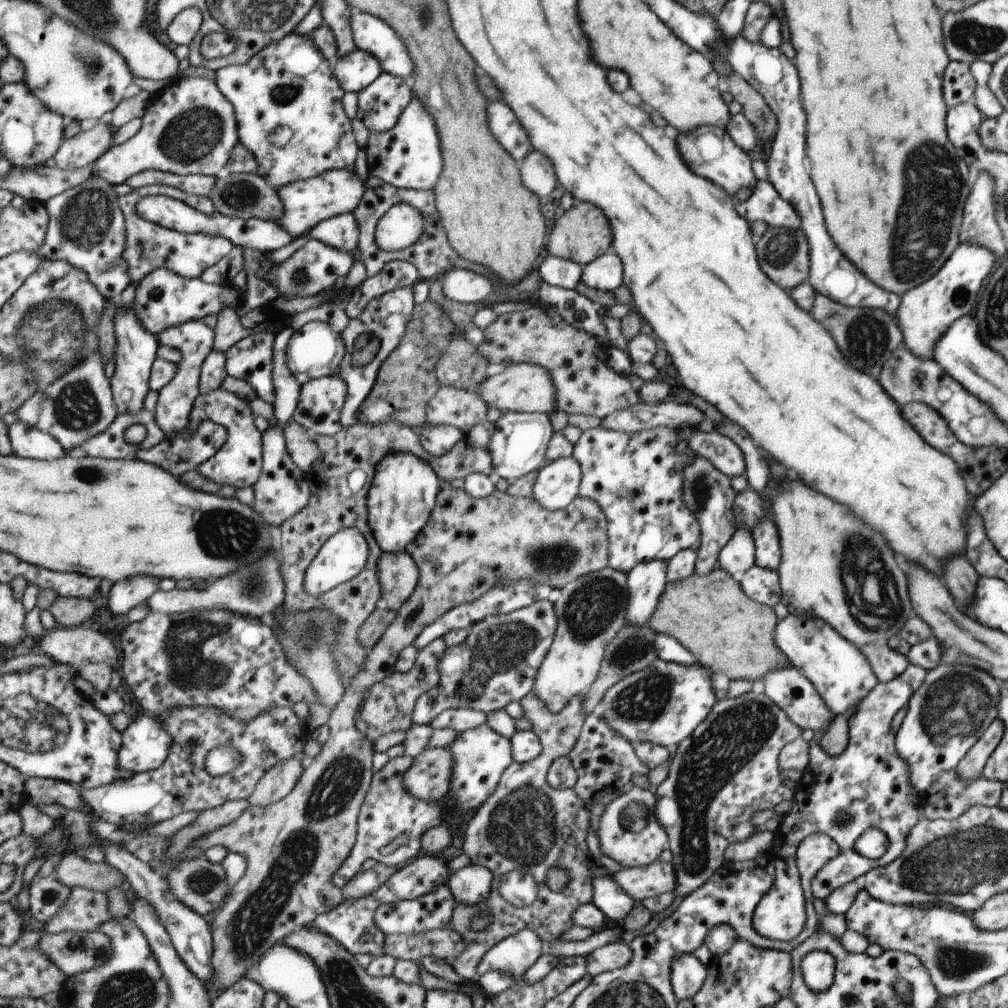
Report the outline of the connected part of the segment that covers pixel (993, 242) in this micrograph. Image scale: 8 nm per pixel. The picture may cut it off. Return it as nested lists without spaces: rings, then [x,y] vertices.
[[[979,172],[973,178],[965,206],[963,207],[961,230],[958,232],[961,244],[983,245],[995,256],[1005,254],[1001,242],[1002,231],[995,216],[995,181],[987,172]]]

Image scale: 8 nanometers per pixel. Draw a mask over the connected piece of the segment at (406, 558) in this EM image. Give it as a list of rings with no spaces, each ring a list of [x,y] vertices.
[[[404,550],[391,552],[391,554],[382,552],[379,555],[377,567],[381,596],[385,600],[385,606],[395,612],[409,598],[417,584],[419,576],[417,567],[410,553]]]

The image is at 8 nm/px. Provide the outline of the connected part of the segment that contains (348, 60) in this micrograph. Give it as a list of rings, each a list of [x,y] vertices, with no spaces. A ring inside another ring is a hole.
[[[357,48],[347,56],[337,56],[333,64],[339,84],[347,91],[358,93],[381,74],[381,64],[367,52]]]

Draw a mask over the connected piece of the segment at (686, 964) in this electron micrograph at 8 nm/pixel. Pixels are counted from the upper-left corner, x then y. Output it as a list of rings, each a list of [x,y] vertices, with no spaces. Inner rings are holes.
[[[679,954],[670,964],[671,988],[677,1000],[689,1000],[702,987],[706,976],[704,967],[692,954]]]

